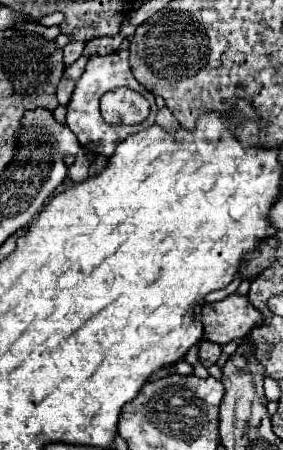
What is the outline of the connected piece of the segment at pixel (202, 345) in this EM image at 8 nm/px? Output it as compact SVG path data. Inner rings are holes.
M199 342L199 362L209 368L211 364L215 364L221 356L221 346L213 344L213 342Z

